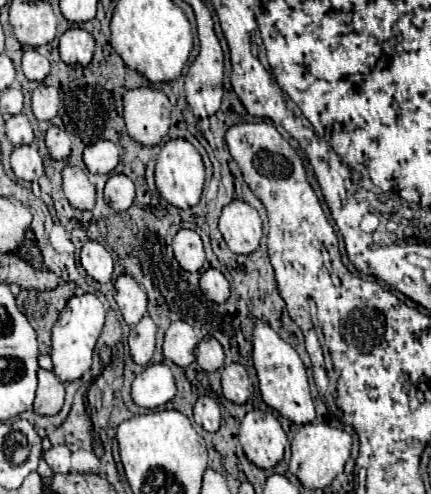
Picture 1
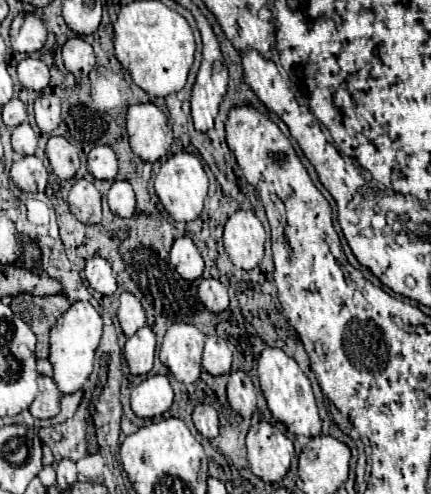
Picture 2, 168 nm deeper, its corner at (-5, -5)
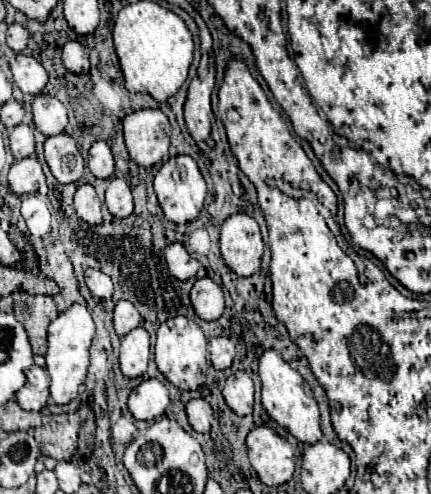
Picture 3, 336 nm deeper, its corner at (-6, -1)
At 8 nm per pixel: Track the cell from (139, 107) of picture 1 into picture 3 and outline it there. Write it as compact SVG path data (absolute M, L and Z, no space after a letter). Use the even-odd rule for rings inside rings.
M161 109L131 111L123 119L125 145L137 165L153 167L169 151L171 123Z

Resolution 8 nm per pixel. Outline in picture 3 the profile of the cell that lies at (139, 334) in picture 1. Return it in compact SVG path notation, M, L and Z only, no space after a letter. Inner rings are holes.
M143 327L133 329L121 341L121 373L125 377L141 377L149 363L149 333Z

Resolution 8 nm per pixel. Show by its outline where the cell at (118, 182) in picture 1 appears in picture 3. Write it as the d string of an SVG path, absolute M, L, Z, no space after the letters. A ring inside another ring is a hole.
M111 177L111 183L105 191L105 203L115 217L129 217L133 213L133 195L129 183L125 179Z

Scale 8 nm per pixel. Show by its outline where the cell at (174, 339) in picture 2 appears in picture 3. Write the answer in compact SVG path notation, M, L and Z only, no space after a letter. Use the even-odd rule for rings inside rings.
M173 317L167 319L157 329L157 341L155 341L155 363L157 369L179 389L199 389L205 381L205 369L207 369L207 339L201 331L201 327L187 319L187 317Z

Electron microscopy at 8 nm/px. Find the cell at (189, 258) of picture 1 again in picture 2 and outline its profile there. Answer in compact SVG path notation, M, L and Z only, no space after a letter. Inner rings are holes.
M188 235L174 241L174 245L170 249L170 263L180 273L180 277L184 277L186 281L198 279L204 271L202 255Z

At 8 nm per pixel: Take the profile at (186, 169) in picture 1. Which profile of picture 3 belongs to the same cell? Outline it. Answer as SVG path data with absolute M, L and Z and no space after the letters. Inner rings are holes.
M177 155L177 157L169 157L169 161L165 161L161 165L161 169L155 173L155 193L157 193L159 205L165 213L165 217L169 221L181 225L181 223L189 223L189 221L197 219L197 215L205 203L207 183L193 157Z

